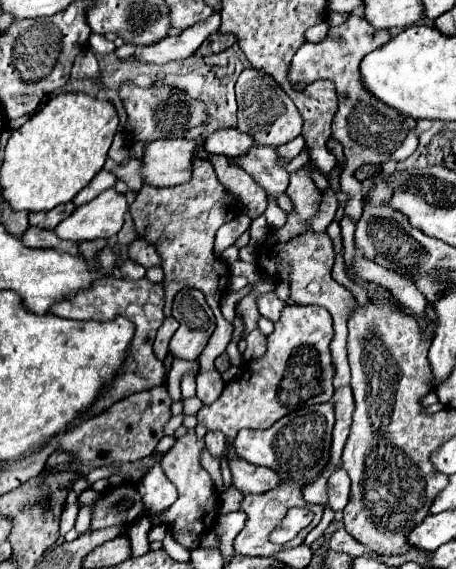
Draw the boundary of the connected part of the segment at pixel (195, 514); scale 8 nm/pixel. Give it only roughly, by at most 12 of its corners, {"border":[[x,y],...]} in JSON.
{"border":[[190,429],[162,457],[178,487],[174,505],[152,515],[172,535],[202,535],[218,515],[214,483],[198,463],[204,441]]}

